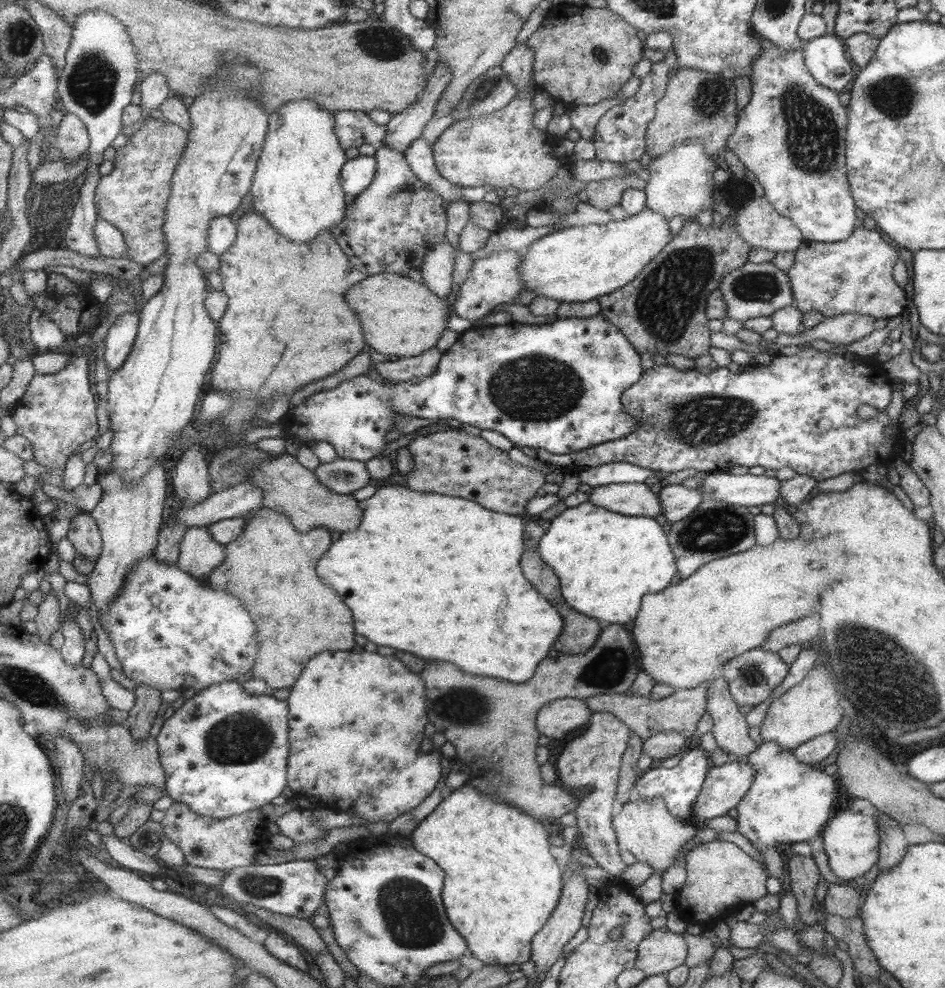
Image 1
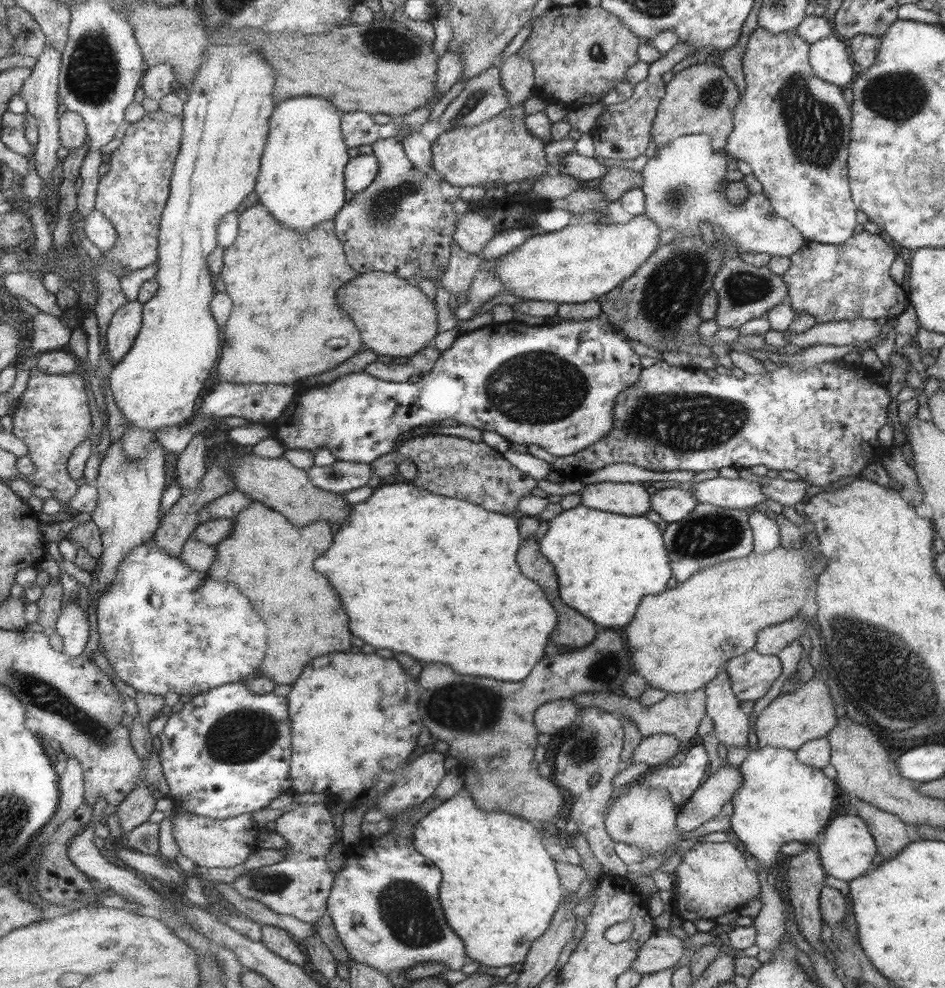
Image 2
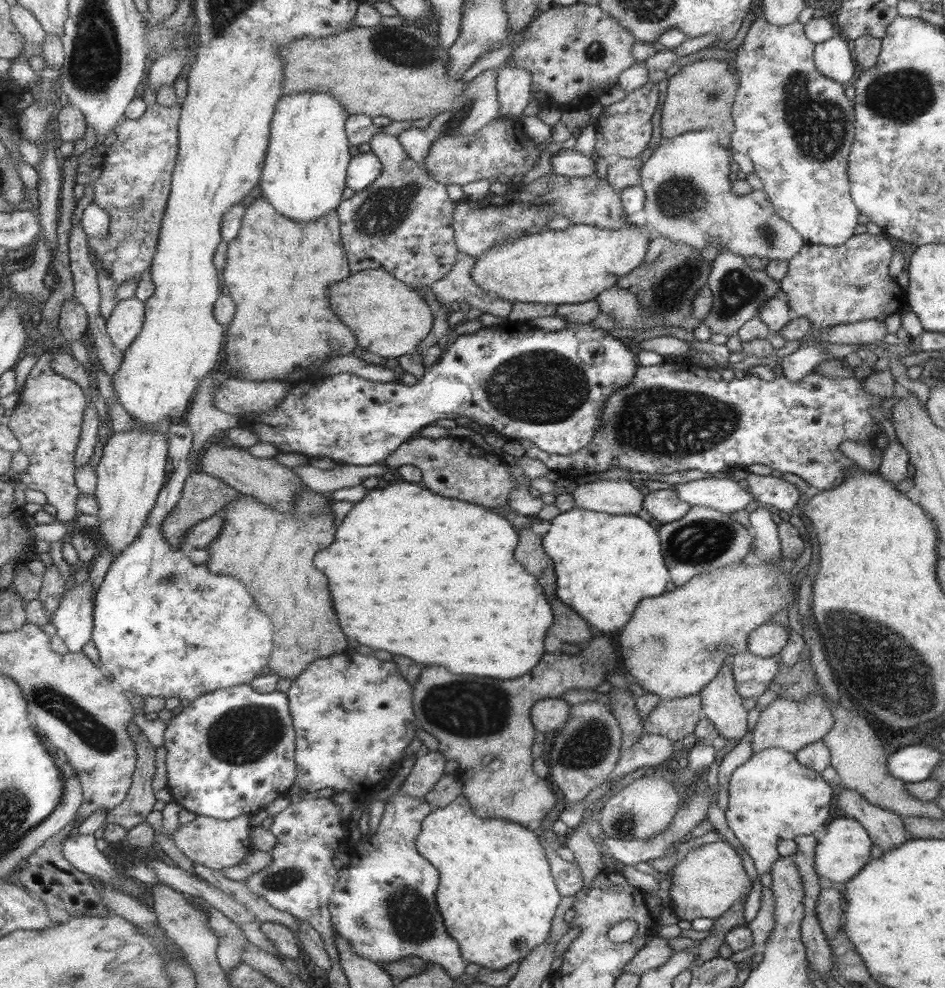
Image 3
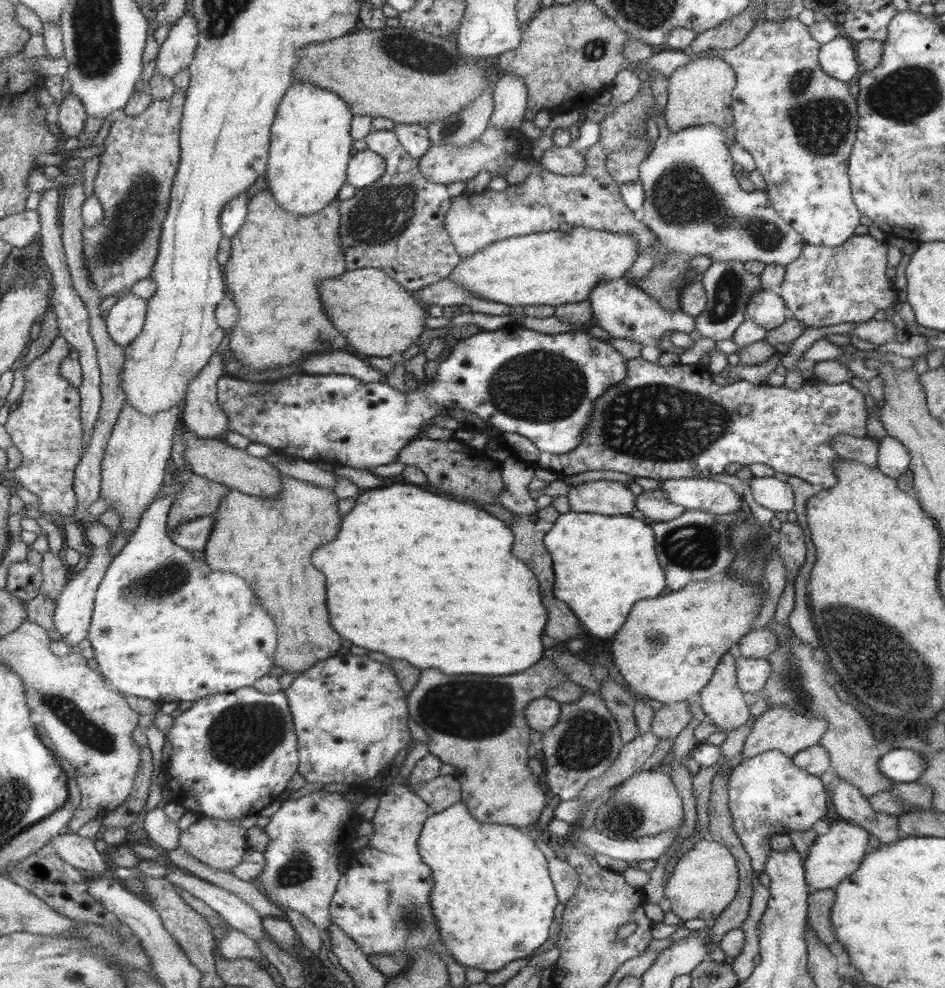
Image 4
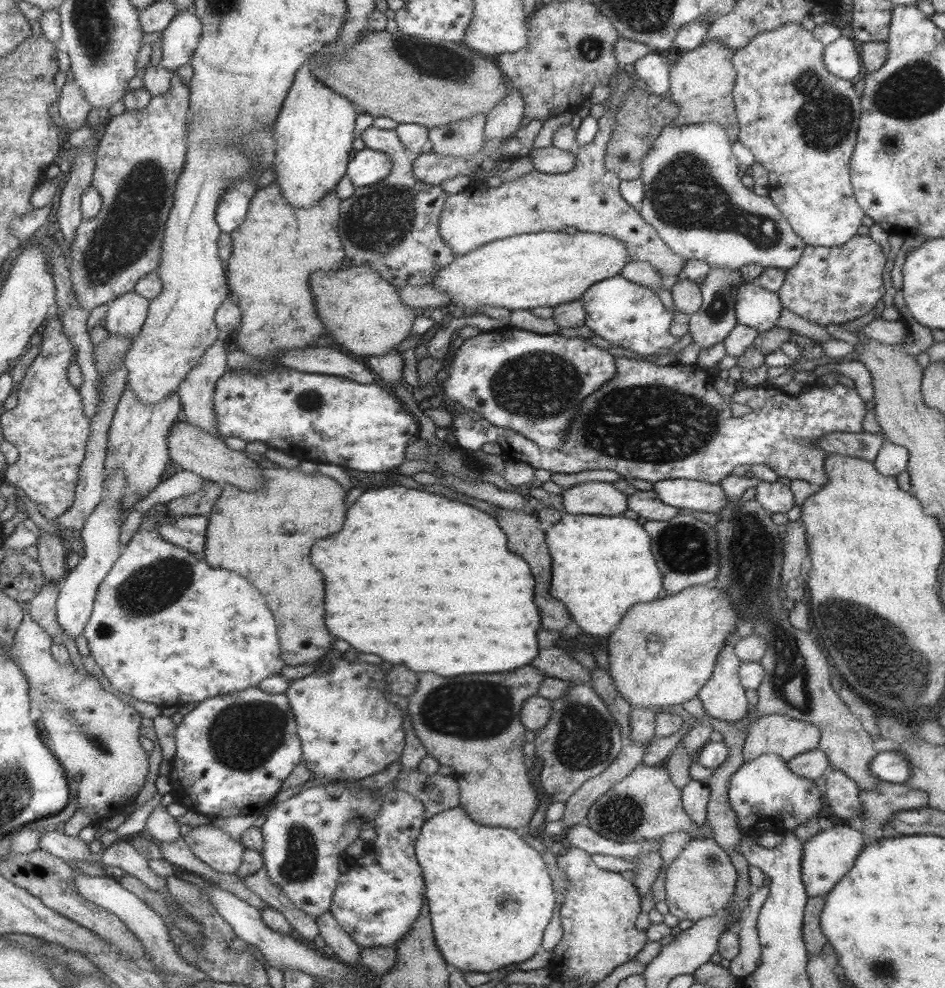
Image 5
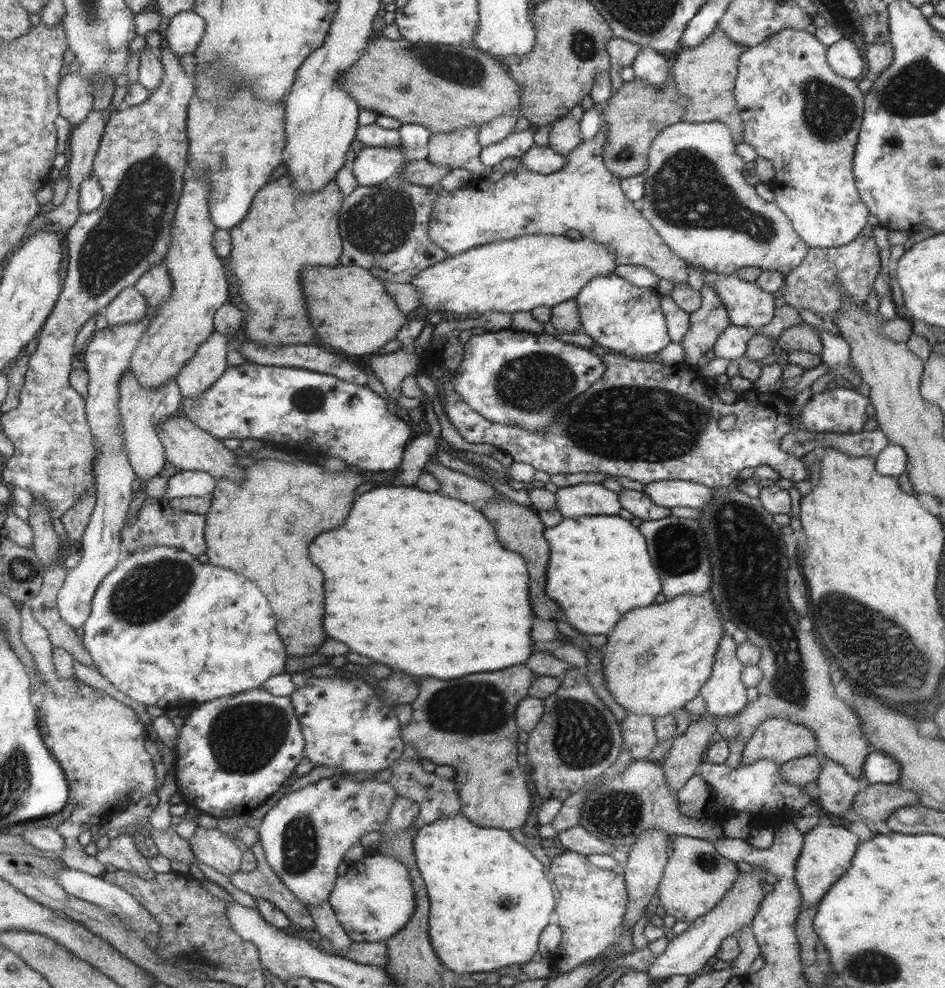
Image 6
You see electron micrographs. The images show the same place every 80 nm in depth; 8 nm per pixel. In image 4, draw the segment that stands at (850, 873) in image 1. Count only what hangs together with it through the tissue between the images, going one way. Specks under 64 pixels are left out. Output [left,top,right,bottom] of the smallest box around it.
[803,821,868,892]

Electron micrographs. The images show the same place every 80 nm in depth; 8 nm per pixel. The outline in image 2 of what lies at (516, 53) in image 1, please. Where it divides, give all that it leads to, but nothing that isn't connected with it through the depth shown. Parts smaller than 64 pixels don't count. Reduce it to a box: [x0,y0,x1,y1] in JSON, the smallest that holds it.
[497,53,535,107]

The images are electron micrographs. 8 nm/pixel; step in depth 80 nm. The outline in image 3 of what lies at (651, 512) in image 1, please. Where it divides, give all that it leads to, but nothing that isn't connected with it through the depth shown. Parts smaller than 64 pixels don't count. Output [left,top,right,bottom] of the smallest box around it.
[569,478,644,515]

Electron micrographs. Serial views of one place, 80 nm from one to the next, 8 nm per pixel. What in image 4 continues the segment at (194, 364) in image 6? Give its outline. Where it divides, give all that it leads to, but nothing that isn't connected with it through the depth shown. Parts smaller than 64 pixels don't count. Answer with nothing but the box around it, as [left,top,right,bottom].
[182,351,228,438]

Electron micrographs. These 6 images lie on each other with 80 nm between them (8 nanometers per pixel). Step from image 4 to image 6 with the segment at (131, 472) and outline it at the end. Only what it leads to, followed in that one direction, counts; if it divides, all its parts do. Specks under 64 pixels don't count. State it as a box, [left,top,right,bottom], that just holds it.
[120,370,184,487]

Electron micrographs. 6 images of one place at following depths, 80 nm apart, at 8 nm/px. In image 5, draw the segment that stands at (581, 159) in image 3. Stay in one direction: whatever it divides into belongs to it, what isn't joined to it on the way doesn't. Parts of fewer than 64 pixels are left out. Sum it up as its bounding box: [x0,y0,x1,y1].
[527,144,574,174]

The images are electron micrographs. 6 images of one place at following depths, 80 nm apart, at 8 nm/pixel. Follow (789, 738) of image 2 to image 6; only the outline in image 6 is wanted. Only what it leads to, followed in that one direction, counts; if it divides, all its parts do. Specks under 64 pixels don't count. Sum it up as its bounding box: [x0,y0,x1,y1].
[741,718,816,766]

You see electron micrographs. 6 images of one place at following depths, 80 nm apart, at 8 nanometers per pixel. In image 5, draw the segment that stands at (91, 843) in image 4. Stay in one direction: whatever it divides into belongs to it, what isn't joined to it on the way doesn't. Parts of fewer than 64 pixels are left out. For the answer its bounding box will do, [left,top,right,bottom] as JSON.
[40,828,98,862]

